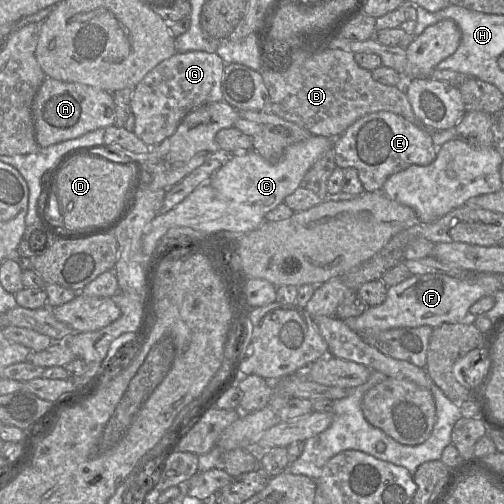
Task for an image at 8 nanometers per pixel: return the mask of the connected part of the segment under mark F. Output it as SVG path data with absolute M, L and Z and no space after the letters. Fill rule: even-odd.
M431 273L424 275L411 275L405 281L388 287L386 300L378 305L369 307L356 318L356 333L370 329L389 330L394 328L414 328L423 325L436 328L444 323L459 323L470 319L470 307L479 299L493 296L497 291L503 290L499 280L493 274L479 274L474 280L459 280L446 274Z

